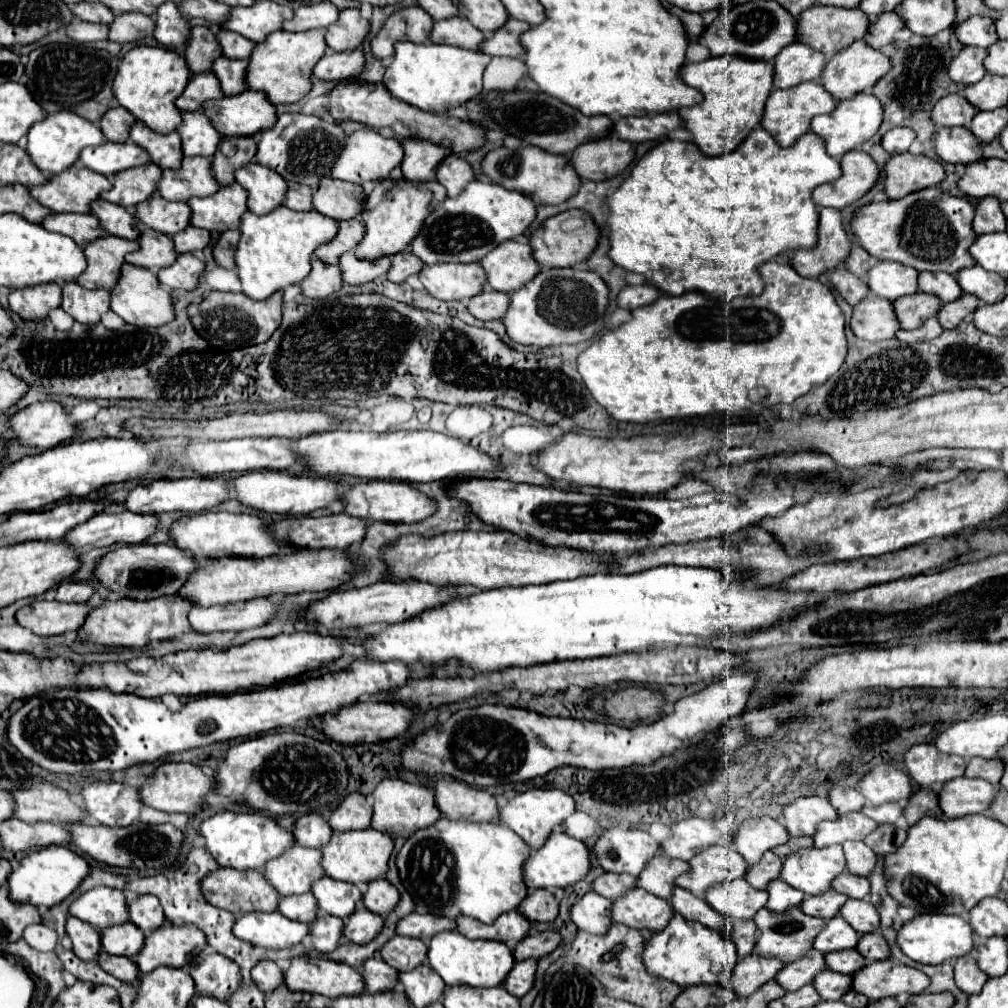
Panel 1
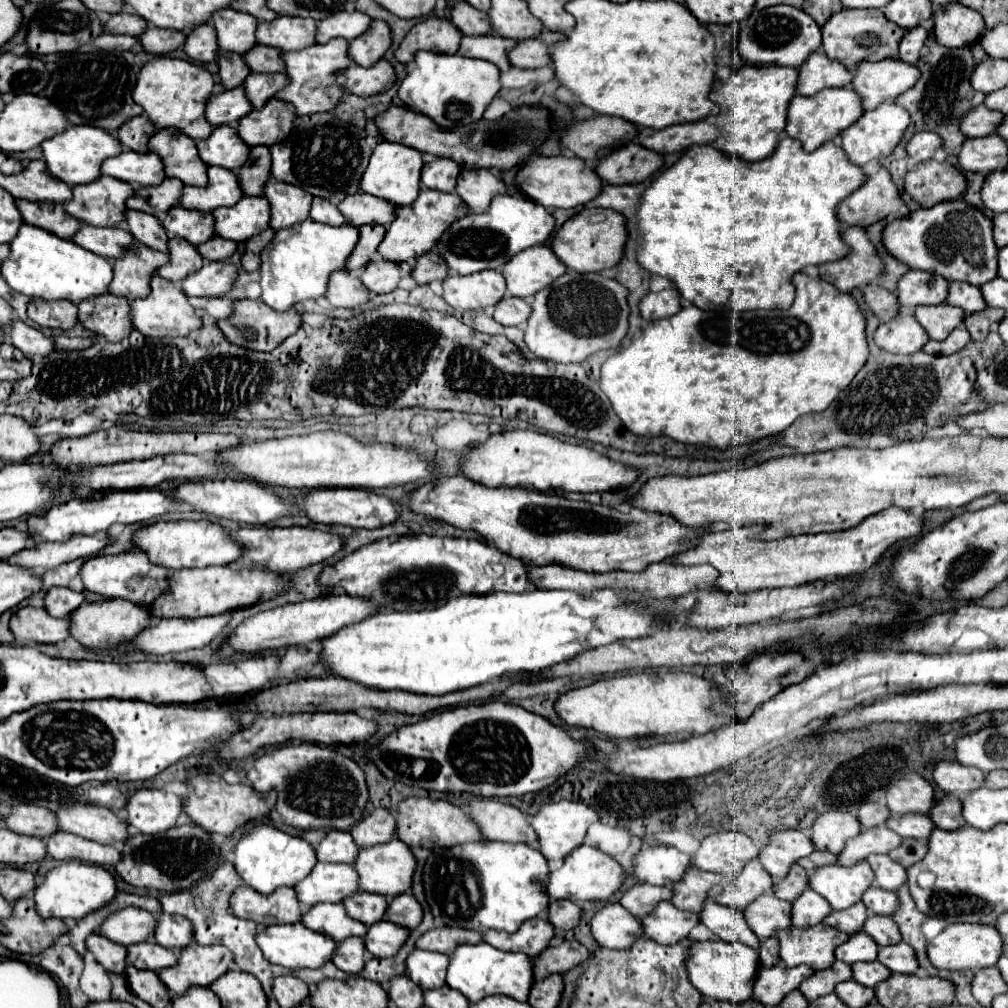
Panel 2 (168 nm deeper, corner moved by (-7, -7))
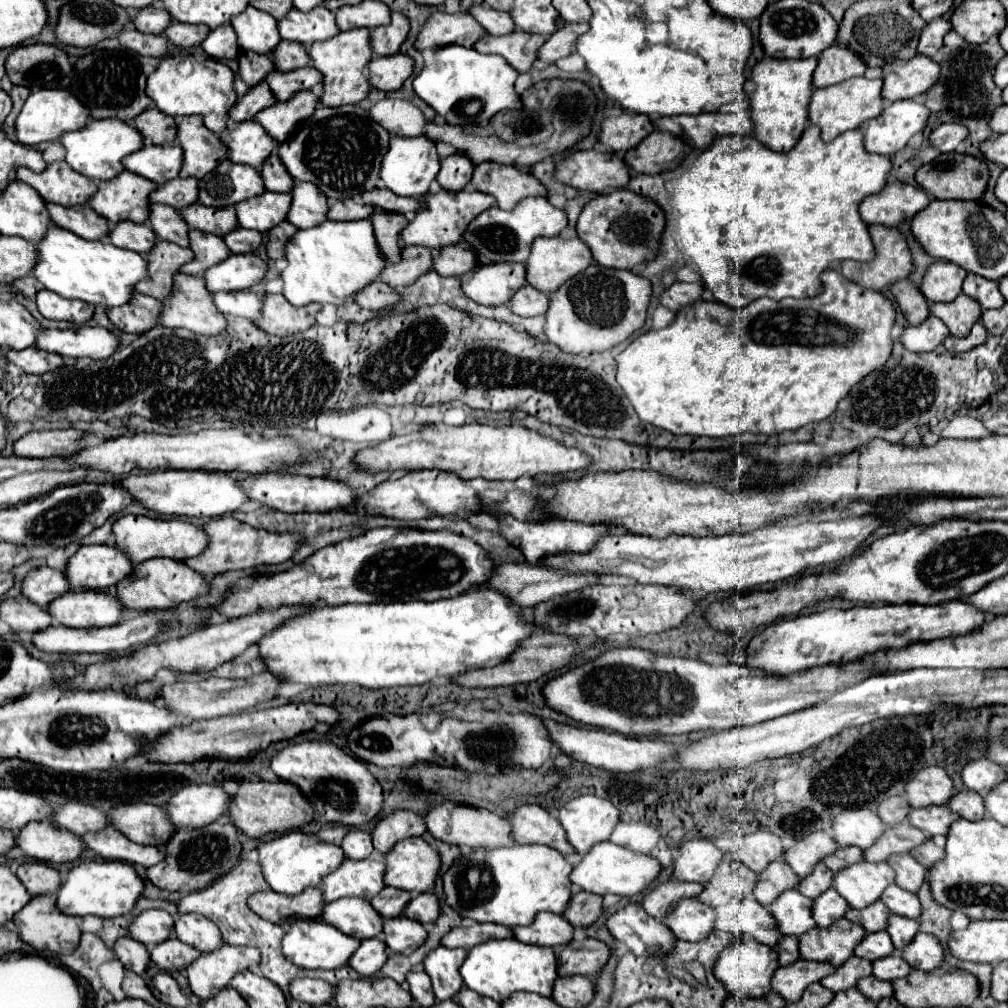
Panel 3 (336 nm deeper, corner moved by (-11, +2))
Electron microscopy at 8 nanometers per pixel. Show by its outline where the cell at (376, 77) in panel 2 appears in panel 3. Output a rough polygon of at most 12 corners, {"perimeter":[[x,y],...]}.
{"perimeter":[[406,54],[374,58],[368,64],[376,90],[400,90],[414,72]]}

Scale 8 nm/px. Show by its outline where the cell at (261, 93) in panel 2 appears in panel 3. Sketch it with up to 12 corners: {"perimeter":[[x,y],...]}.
{"perimeter":[[316,68],[276,70],[266,82],[280,102],[318,86]]}

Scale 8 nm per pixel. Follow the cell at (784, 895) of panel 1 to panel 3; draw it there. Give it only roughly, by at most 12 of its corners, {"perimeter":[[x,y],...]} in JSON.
{"perimeter":[[834,888],[814,900],[820,928],[844,918],[848,902]]}

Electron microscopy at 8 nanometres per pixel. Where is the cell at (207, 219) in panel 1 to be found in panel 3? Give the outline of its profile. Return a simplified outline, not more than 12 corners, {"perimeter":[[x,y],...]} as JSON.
{"perimeter":[[266,190],[236,204],[242,228],[268,232],[286,218],[288,194]]}

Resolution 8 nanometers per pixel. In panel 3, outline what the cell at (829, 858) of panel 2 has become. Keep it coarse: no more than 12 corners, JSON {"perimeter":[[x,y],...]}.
{"perimeter":[[856,846],[838,848],[836,858],[846,864],[862,862],[864,852]]}

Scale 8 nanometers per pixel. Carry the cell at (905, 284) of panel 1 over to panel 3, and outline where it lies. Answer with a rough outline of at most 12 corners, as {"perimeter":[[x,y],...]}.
{"perimeter":[[946,260],[928,268],[920,290],[928,302],[952,302],[968,272]]}

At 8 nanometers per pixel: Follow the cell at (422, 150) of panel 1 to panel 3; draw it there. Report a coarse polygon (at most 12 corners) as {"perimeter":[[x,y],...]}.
{"perimeter":[[458,152],[442,160],[436,180],[456,192],[470,184],[472,160]]}

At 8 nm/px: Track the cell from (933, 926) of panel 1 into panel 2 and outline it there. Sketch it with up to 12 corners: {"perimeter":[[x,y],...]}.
{"perimeter":[[954,923],[928,941],[936,969],[996,965],[1002,939],[990,925]]}

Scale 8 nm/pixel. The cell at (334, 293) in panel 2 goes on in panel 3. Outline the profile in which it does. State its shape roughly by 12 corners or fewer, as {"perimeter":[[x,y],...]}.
{"perimeter":[[378,280],[360,290],[354,302],[368,310],[398,304],[400,294]]}

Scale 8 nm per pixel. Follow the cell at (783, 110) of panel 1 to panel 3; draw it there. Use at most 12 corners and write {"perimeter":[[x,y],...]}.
{"perimeter":[[884,82],[814,90],[810,122],[830,142],[884,110]]}

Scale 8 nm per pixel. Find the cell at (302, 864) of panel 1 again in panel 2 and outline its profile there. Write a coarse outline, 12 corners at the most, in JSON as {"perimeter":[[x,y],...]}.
{"perimeter":[[318,861],[294,889],[304,909],[358,893],[352,865]]}

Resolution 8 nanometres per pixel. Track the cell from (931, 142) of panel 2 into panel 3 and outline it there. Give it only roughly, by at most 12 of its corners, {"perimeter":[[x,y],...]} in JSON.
{"perimeter":[[940,124],[930,134],[930,144],[954,152],[966,140],[962,124]]}

